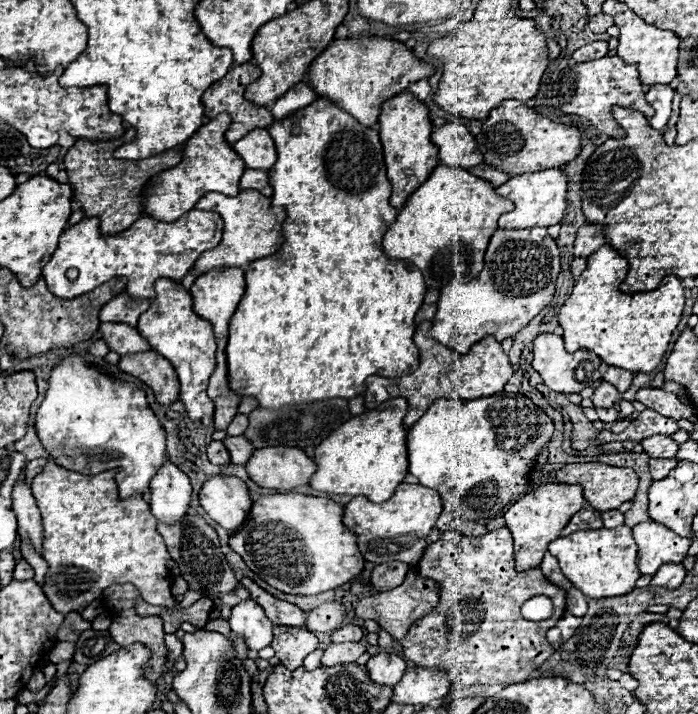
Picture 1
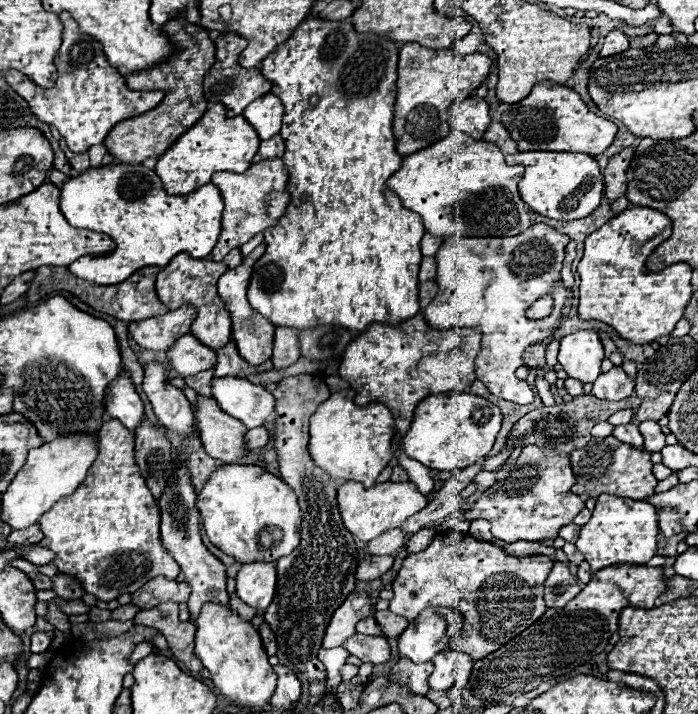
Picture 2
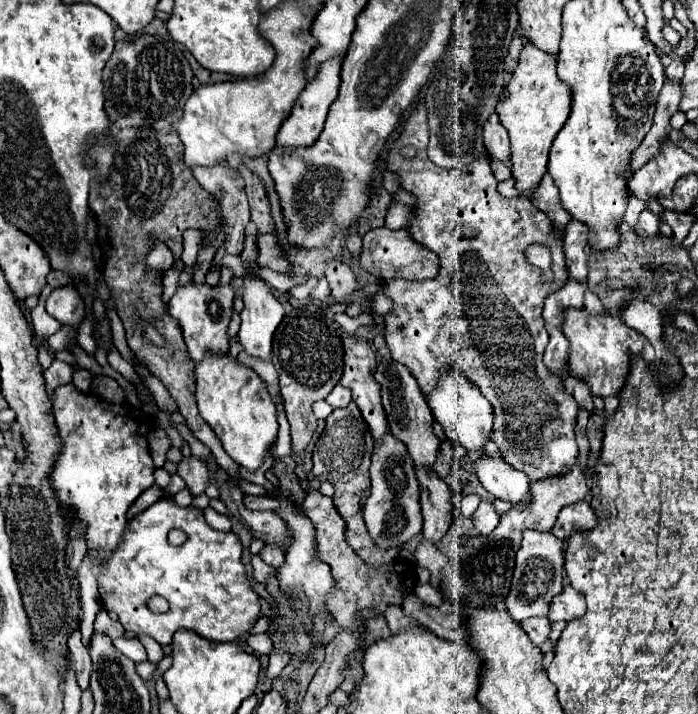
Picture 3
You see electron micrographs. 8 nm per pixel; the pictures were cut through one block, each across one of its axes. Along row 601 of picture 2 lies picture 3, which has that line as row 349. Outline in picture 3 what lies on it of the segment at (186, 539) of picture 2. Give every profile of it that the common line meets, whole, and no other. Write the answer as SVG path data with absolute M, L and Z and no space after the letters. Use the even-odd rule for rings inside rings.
M188 284L180 286L168 302L168 314L180 322L188 354L194 362L200 362L206 354L226 354L228 352L228 324L232 316L234 292L230 286L208 286L208 284Z

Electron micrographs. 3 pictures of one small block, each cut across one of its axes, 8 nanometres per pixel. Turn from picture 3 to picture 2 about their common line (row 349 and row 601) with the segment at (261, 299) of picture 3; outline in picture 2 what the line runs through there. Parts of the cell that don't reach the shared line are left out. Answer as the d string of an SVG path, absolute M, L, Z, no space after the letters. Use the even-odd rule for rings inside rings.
M250 562L242 564L236 576L236 594L242 602L264 612L274 596L276 588L276 564Z

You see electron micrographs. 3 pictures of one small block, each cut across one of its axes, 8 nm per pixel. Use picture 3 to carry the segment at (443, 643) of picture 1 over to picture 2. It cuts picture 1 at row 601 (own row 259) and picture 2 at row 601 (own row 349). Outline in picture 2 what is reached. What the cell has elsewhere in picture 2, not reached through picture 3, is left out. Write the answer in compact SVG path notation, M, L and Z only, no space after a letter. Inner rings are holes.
M452 530L446 534L438 534L426 550L410 554L402 562L402 568L392 582L394 598L390 600L390 610L408 620L414 620L422 610L432 606L448 606L458 610L464 616L464 624L462 630L450 640L450 648L462 650L470 654L474 660L478 660L484 658L486 654L492 654L512 638L516 638L522 630L532 626L548 610L544 602L544 580L546 574L550 572L550 566L554 566L554 562L548 556L514 558L490 542L478 542L470 534Z

